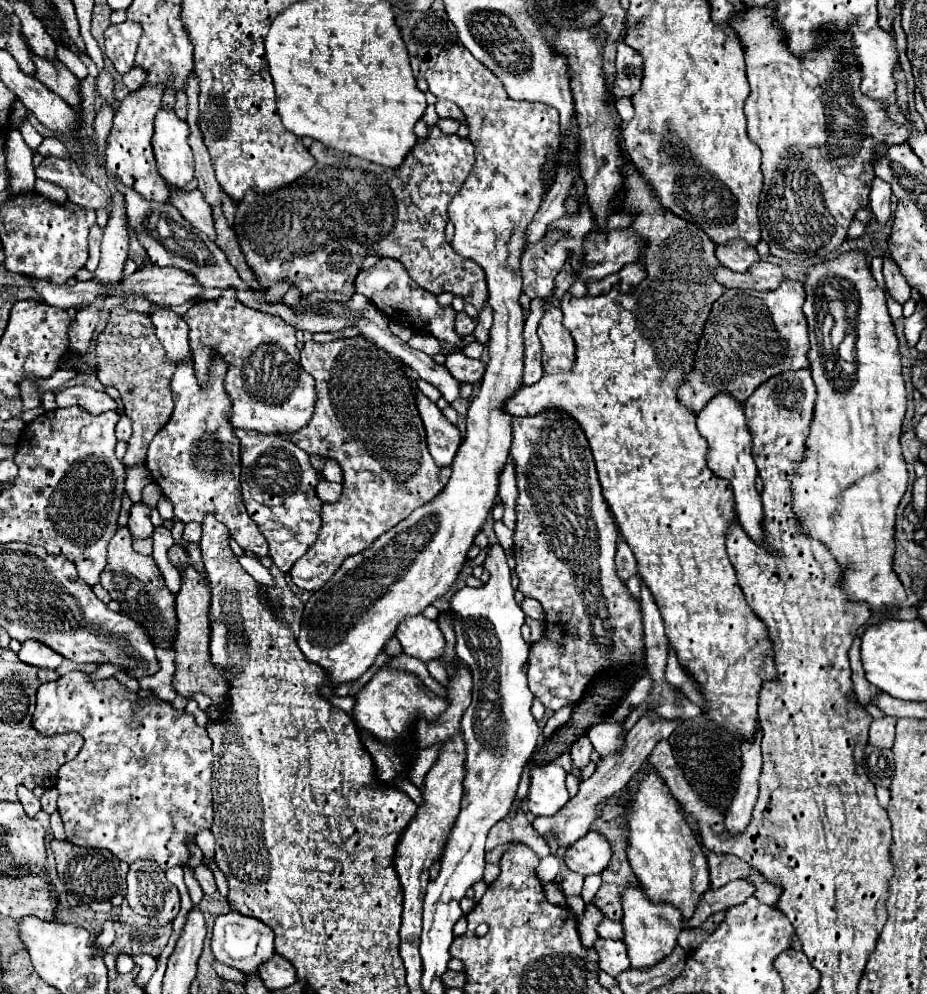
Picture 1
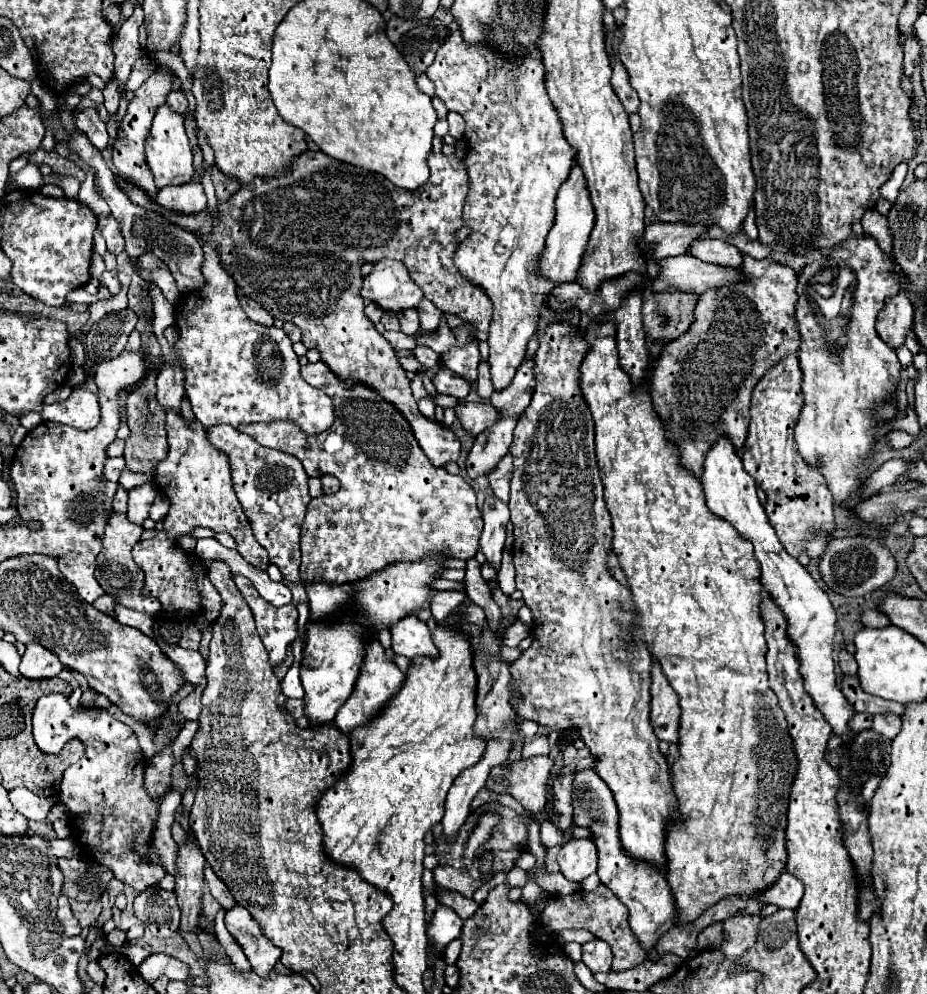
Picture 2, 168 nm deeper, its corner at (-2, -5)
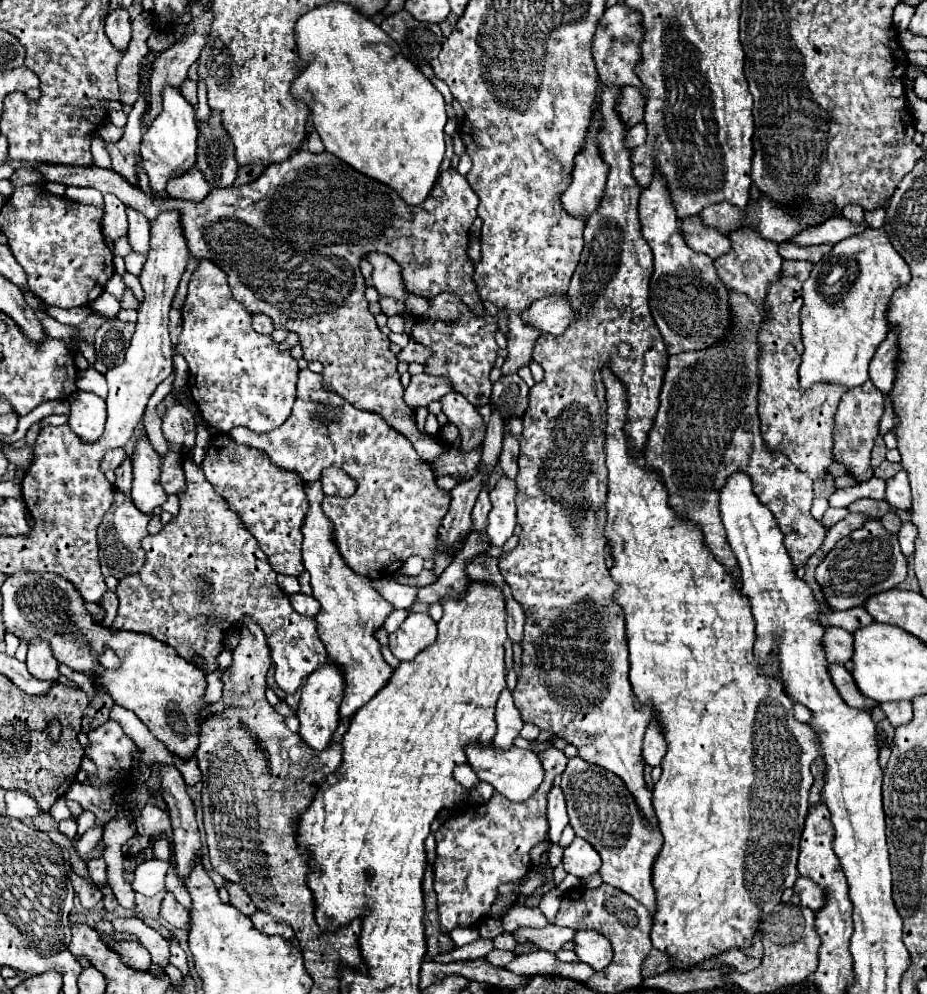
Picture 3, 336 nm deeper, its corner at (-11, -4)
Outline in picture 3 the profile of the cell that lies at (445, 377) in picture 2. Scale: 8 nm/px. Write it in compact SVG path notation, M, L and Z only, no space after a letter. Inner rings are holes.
M421 373L411 377L411 383L405 389L403 399L413 411L417 411L419 407L427 407L433 401L439 401L449 391L451 391L451 383L445 377L431 377Z

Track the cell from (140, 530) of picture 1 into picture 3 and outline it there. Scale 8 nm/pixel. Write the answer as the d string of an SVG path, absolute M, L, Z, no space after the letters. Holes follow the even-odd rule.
M139 437L131 461L133 461L131 499L139 511L151 513L155 507L167 501L167 493L159 483L161 457L157 455L147 437Z

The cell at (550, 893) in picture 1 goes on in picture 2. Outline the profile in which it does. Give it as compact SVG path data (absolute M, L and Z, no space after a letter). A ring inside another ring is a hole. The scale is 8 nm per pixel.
M600 884L596 888L596 896L586 896L584 892L580 892L580 894L574 894L574 896L550 898L546 908L542 910L540 920L542 920L542 926L550 932L560 932L560 930L568 930L568 928L586 928L586 930L594 932L600 940L610 944L610 948L614 952L614 962L612 962L614 972L630 970L646 958L646 952L642 952L642 948L638 946L638 940L634 938L634 934L628 926L626 906L604 884Z

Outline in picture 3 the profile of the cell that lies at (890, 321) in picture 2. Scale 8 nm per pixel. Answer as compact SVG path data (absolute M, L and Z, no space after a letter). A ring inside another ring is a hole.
M891 331L887 333L887 339L879 345L879 351L871 361L871 381L883 395L887 395L893 389L895 365L897 365L897 335Z

